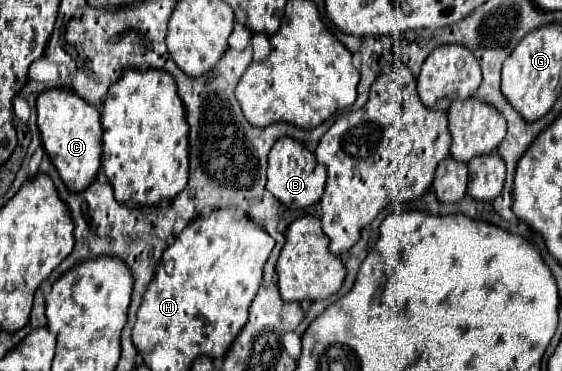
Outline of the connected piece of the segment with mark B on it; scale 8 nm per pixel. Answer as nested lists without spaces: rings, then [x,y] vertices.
[[[282,138],[274,144],[268,156],[268,184],[266,190],[272,192],[282,206],[288,210],[298,210],[320,202],[326,184],[326,170],[318,166],[314,154],[306,150],[294,138]]]

